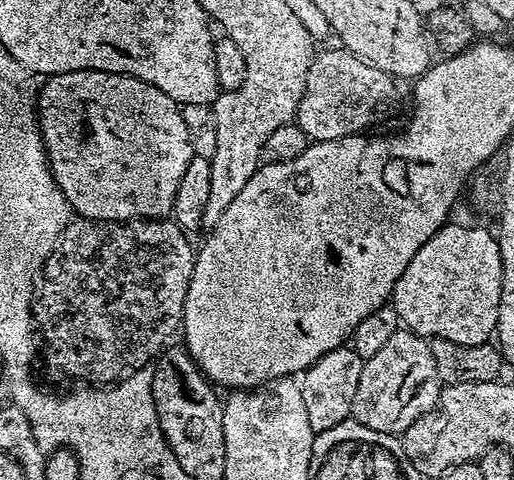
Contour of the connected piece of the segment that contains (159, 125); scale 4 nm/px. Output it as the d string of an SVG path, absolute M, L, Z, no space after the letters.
M98 70L67 73L63 78L67 82L67 90L71 94L59 95L57 102L42 101L39 106L41 139L45 142L45 155L49 158L49 167L59 189L65 194L69 194L69 198L75 203L77 210L84 210L85 216L93 218L125 218L129 214L139 216L143 212L172 211L177 190L180 188L180 182L183 180L184 173L187 172L189 162L194 158L193 146L189 142L191 126L188 121L185 123L185 118L181 115L184 114L182 107L172 102L165 94L157 93L154 86L146 87L145 93L148 94L110 94L111 82L113 82L112 75L101 73Z

